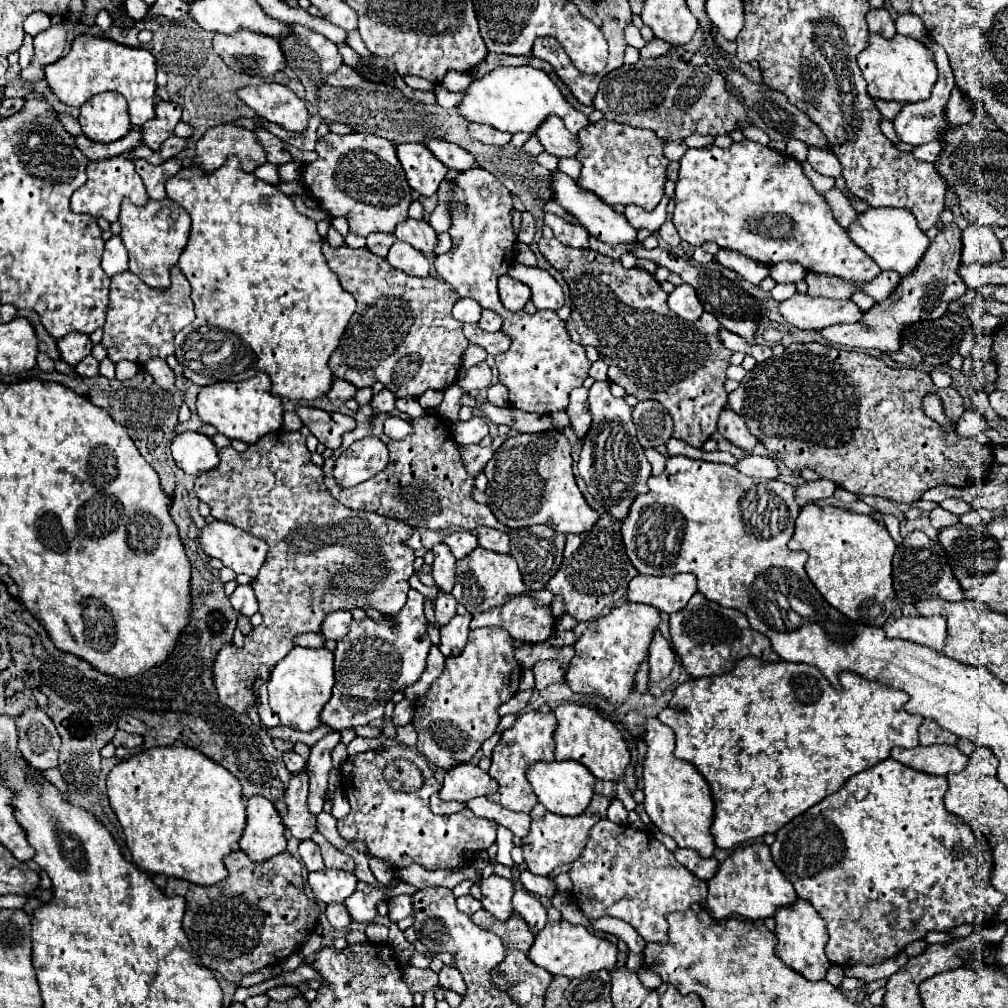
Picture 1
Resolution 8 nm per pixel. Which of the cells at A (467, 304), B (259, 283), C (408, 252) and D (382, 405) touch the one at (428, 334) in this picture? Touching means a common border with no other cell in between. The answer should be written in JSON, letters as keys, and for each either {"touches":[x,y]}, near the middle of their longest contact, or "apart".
{"A":{"touches":[453,316]},"B":{"touches":[353,312]},"C":{"touches":[404,271]},"D":{"touches":[391,391]}}

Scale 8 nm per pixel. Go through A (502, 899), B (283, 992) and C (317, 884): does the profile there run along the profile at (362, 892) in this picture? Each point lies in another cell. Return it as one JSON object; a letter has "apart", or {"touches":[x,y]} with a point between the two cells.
{"A":"apart","B":"apart","C":{"touches":[352,893]}}

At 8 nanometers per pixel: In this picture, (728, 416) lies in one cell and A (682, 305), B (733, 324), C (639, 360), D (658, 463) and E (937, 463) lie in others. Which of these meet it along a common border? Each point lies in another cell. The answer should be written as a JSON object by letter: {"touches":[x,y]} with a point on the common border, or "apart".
{"A":"apart","B":"apart","C":{"touches":[719,416]},"D":"apart","E":{"touches":[744,422]}}

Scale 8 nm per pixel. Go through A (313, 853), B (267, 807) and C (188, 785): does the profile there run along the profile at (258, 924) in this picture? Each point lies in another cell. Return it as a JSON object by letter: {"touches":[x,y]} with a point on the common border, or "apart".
{"A":{"touches":[300,861]},"B":{"touches":[256,861]},"C":{"touches":[208,885]}}

